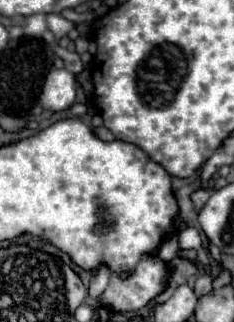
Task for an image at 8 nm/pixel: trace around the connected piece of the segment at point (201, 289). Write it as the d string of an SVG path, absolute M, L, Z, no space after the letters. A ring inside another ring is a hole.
M205 273L205 275L201 275L197 281L195 281L195 295L197 297L201 297L201 295L207 295L207 293L211 293L211 289L213 289L213 279L211 279L211 275L209 273Z

